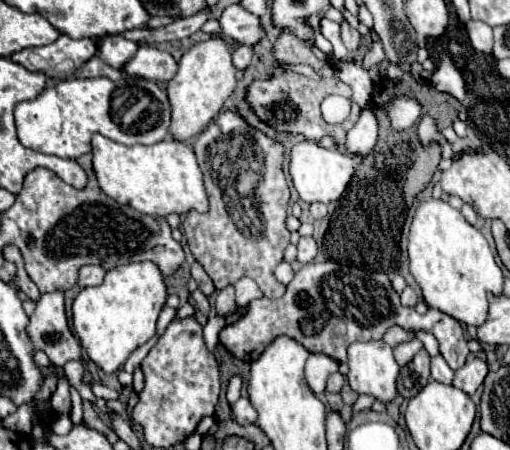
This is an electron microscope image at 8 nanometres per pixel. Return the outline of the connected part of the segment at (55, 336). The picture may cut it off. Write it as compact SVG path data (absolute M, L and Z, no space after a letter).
M52 291L52 293L40 295L40 299L36 301L36 311L30 315L28 335L32 337L34 349L42 349L48 355L48 359L50 359L52 365L64 367L66 361L76 359L76 361L80 361L84 365L84 377L82 377L82 381L86 385L94 383L94 377L86 369L86 363L82 359L82 345L78 343L78 339L72 335L72 331L68 327L68 319L66 319L66 313L64 313L64 291Z

